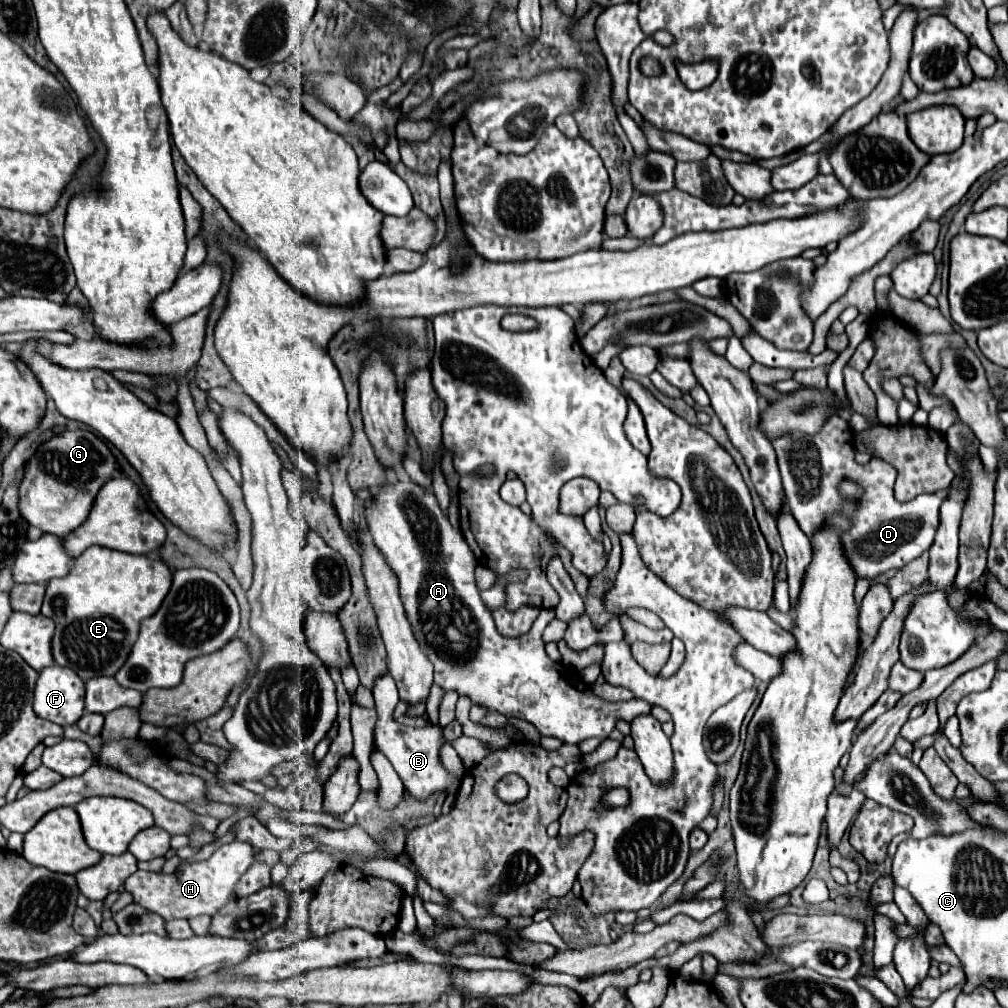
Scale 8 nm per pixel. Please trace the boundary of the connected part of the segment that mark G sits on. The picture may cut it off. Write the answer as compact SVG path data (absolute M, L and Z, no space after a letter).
M85 428L65 430L61 436L39 444L27 460L19 486L19 512L29 526L63 538L85 522L99 488L111 480L113 470L115 458L101 438Z

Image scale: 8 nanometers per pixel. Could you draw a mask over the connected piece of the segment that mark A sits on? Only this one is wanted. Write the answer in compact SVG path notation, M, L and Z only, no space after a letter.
M405 478L405 480L399 480L399 482L395 482L395 484L383 486L379 492L375 492L375 496L373 496L373 500L371 500L369 508L367 508L367 520L369 520L369 534L371 534L371 538L373 538L375 546L377 546L377 550L385 556L385 562L389 564L389 568L391 568L391 570L395 572L395 576L397 576L401 602L403 602L405 614L407 614L407 618L409 618L409 622L411 622L411 626L413 626L413 634L415 634L415 638L417 638L421 650L427 654L427 658L429 658L429 660L433 662L433 666L435 666L435 684L441 686L445 692L455 690L459 696L467 696L467 698L471 700L471 704L481 706L481 708L487 708L487 710L495 710L495 712L503 714L505 718L527 720L529 724L533 724L533 726L539 730L541 736L553 736L553 738L559 738L561 742L567 742L567 744L579 744L579 742L583 742L583 740L587 740L587 738L601 738L601 740L605 740L605 738L609 738L611 730L615 728L615 724L617 724L619 720L633 722L637 716L643 716L643 714L649 714L649 712L651 712L651 704L645 702L645 700L639 700L639 698L633 698L633 700L627 700L627 702L603 702L601 698L595 698L595 694L591 694L591 686L585 684L585 682L581 682L581 680L577 680L577 672L575 672L575 670L567 668L567 666L561 664L561 662L553 662L553 660L547 656L547 652L545 652L545 642L543 642L543 630L545 630L545 626L555 618L555 610L541 610L541 614L539 614L539 618L535 620L535 624L531 626L531 630L525 632L525 634L521 634L521 636L517 636L517 638L505 638L505 636L501 636L501 634L497 632L497 626L495 626L495 622L493 622L493 616L491 616L489 608L483 604L483 600L481 600L481 596L479 596L479 590L477 590L477 586L475 586L473 570L475 570L475 566L477 566L477 560L475 560L475 556L471 554L471 548L467 546L467 542L465 542L461 530L459 530L459 528L453 528L451 522L441 514L441 508L439 508L439 504L437 504L437 500L435 500L433 490L425 490L425 488L417 486L415 482L411 482L411 480L407 480L407 478Z

